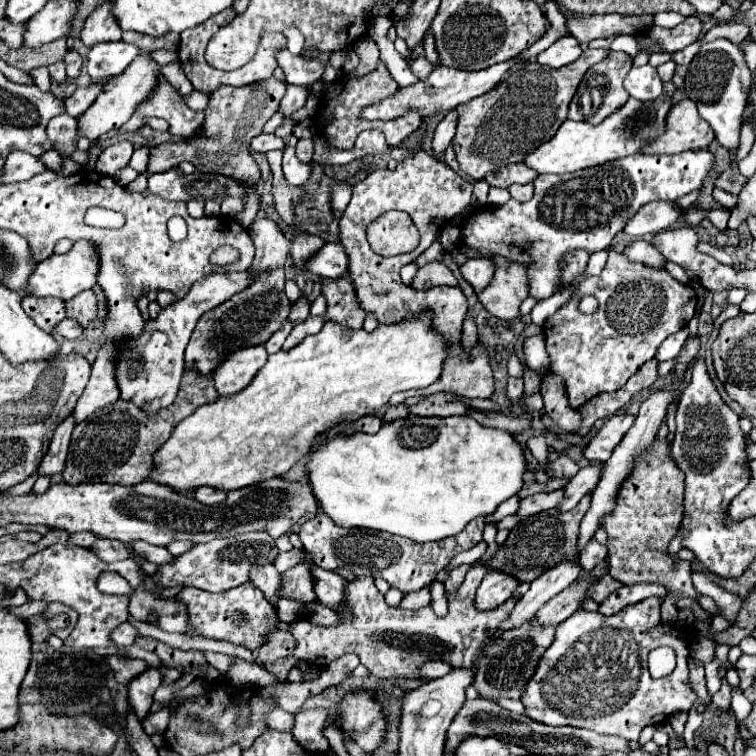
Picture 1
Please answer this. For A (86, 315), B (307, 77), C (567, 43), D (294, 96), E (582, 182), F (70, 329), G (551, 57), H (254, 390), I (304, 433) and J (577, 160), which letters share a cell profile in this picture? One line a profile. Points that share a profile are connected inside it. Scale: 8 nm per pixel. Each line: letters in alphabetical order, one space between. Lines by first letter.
A
B
C G
D
E
F
H I
J

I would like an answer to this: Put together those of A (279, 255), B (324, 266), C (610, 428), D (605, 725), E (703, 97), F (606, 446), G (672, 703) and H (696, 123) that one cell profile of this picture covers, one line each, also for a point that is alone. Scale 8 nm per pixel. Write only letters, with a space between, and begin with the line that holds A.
A
B
C F
D G
E
H

